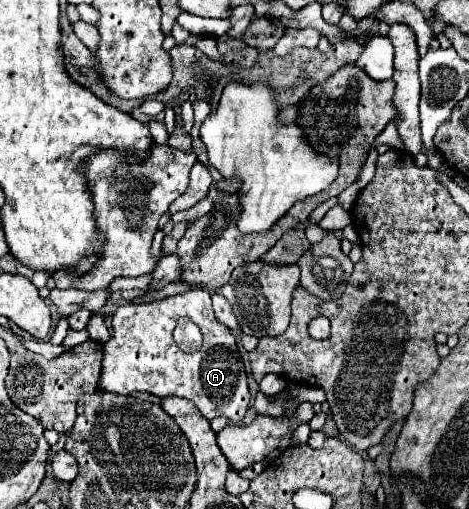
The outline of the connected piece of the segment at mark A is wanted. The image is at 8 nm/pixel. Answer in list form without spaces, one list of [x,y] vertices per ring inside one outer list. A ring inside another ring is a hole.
[[[204,289],[186,291],[154,303],[118,307],[112,315],[112,337],[104,345],[98,387],[120,395],[148,391],[158,397],[186,397],[208,421],[224,415],[238,423],[250,403],[246,371],[236,339],[218,323],[210,293]]]

